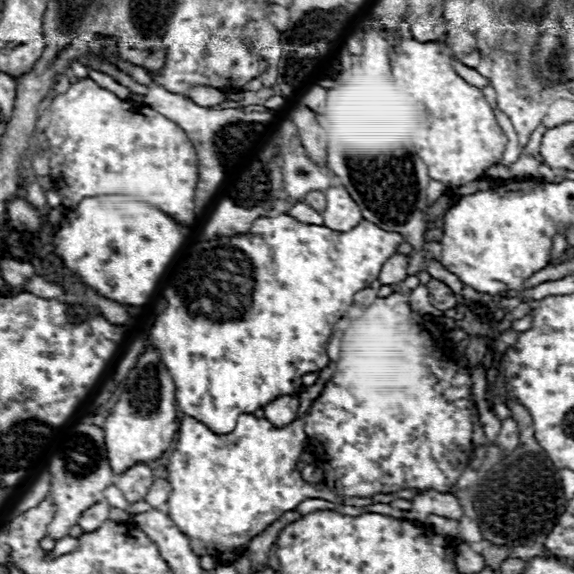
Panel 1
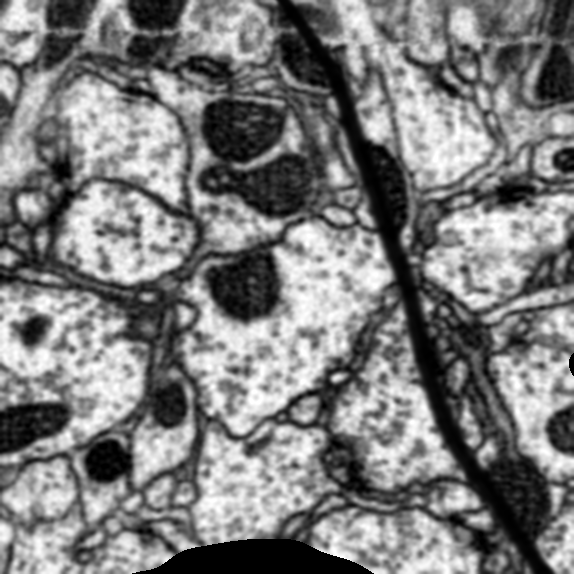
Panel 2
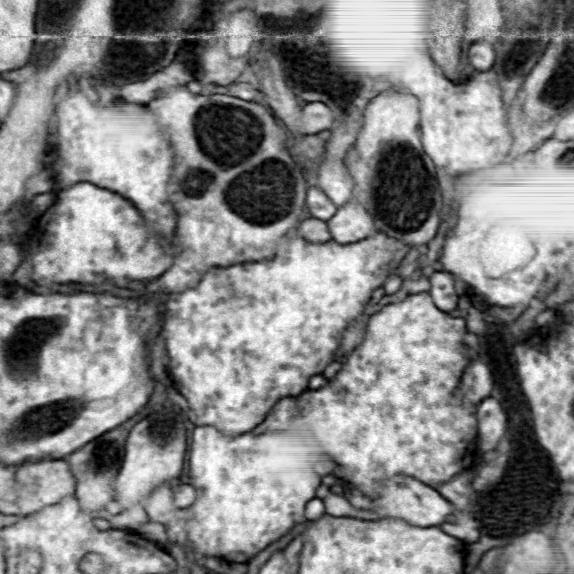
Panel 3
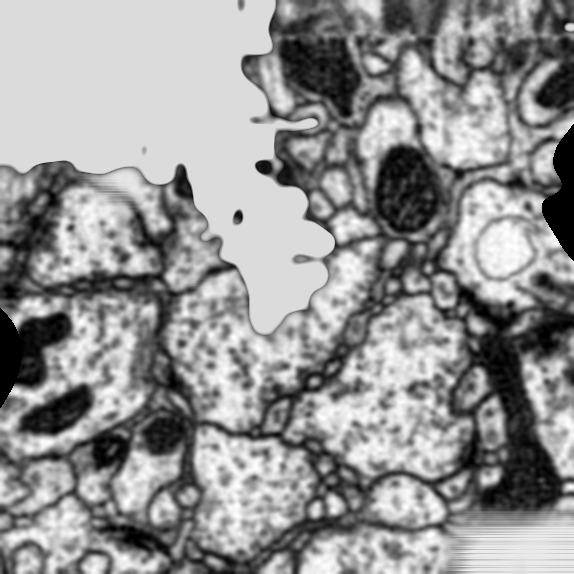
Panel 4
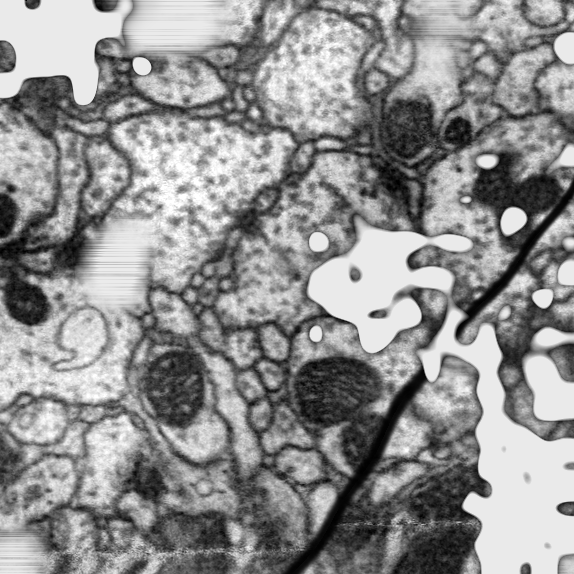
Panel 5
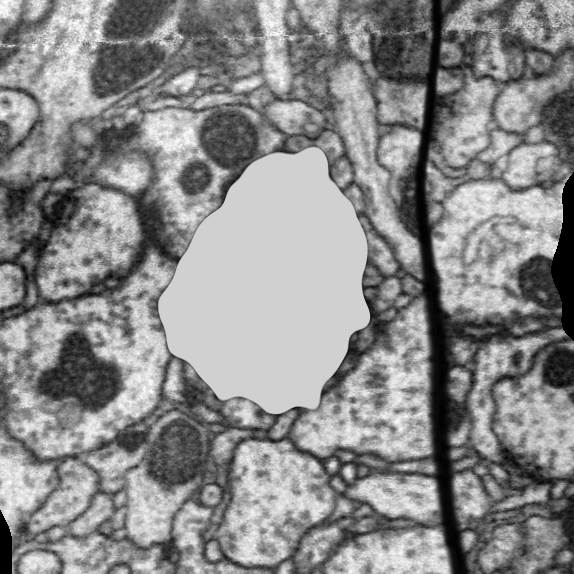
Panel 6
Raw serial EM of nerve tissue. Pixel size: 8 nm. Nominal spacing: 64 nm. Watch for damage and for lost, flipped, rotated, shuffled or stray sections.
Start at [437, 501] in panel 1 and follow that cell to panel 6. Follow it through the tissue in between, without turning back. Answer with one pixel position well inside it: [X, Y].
[398, 496]

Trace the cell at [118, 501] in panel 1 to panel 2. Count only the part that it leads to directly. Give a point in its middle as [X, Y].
[133, 502]

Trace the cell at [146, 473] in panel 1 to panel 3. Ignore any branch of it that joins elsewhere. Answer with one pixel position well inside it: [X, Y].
[160, 508]

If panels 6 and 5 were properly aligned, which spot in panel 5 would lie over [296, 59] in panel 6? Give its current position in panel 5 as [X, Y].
[307, 526]

